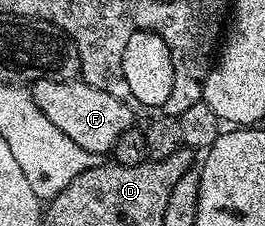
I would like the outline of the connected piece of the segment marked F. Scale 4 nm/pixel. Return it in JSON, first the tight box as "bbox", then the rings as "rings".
{"bbox":[31,79,135,156],"rings":[[[36,79],[31,84],[33,101],[47,117],[55,129],[67,133],[75,145],[87,149],[93,155],[104,156],[103,153],[112,152],[115,141],[119,141],[119,133],[128,127],[134,126],[135,113],[119,97],[111,97],[103,89],[95,89],[84,81],[70,81],[56,83],[50,79]]]}

